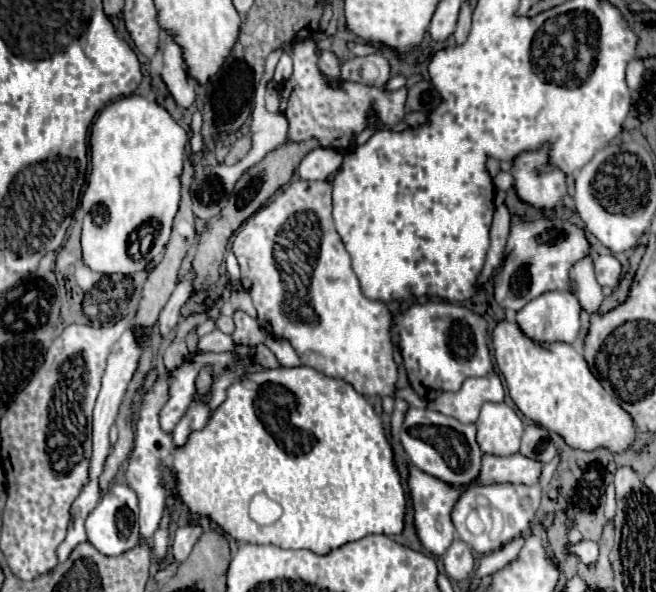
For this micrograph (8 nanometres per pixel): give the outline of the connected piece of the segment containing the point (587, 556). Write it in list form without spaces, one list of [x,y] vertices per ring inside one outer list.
[[[582,540],[578,544],[568,544],[565,552],[576,554],[584,564],[590,564],[598,558],[598,544],[594,540]]]

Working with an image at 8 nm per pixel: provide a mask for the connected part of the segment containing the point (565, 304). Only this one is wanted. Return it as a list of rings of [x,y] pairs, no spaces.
[[[554,290],[554,292],[546,292],[542,296],[530,300],[526,304],[526,308],[522,308],[516,314],[516,322],[520,324],[522,332],[526,332],[526,336],[530,336],[532,340],[574,344],[574,340],[578,338],[578,332],[580,332],[580,312],[582,312],[582,306],[572,292]]]

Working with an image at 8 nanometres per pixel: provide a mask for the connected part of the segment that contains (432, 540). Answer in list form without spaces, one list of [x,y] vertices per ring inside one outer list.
[[[410,468],[408,486],[410,486],[412,500],[414,500],[414,524],[418,530],[418,538],[422,540],[424,548],[432,552],[434,556],[446,554],[450,544],[454,542],[450,508],[454,506],[454,500],[458,500],[458,492],[454,492],[454,488],[446,488],[446,484],[442,484],[440,480],[434,480],[432,476],[426,476],[424,472],[416,468]]]

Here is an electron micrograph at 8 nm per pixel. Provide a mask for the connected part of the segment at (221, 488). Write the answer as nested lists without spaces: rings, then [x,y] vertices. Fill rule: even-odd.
[[[300,366],[300,368],[278,368],[278,370],[264,370],[264,372],[256,372],[254,376],[246,376],[240,382],[234,382],[228,388],[228,396],[226,402],[214,412],[212,420],[200,430],[200,432],[192,432],[190,440],[186,442],[184,448],[178,448],[172,452],[174,456],[174,464],[172,470],[176,472],[178,478],[178,496],[186,502],[186,506],[190,508],[192,516],[208,516],[210,520],[214,520],[226,534],[230,534],[232,538],[236,538],[240,544],[274,544],[280,548],[294,548],[294,550],[310,550],[314,554],[328,554],[336,548],[342,548],[344,544],[350,542],[358,542],[368,534],[386,534],[386,536],[394,536],[394,534],[402,534],[404,530],[404,518],[408,512],[406,506],[406,494],[404,494],[404,486],[400,482],[400,474],[398,468],[394,464],[394,454],[392,454],[392,446],[386,438],[384,426],[380,416],[376,414],[372,402],[368,398],[364,398],[362,394],[358,394],[350,384],[342,382],[342,380],[334,380],[324,376],[322,372],[316,372],[308,366]],[[264,492],[266,496],[270,496],[272,500],[276,500],[282,506],[282,518],[270,526],[260,526],[256,522],[250,520],[248,516],[248,504],[250,500]]]

